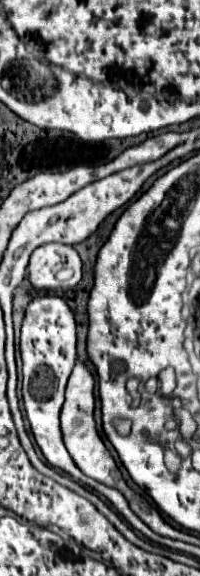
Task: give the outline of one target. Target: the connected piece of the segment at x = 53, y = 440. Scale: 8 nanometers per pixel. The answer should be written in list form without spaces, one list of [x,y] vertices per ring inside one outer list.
[[[42,295],[30,301],[28,309],[26,309],[26,317],[22,323],[22,335],[20,335],[20,355],[22,355],[22,363],[30,365],[32,363],[32,371],[24,371],[24,387],[22,387],[22,399],[24,399],[24,407],[26,407],[26,415],[30,421],[30,429],[32,435],[42,451],[42,455],[46,457],[46,462],[58,470],[68,473],[72,479],[78,479],[78,483],[86,483],[88,487],[94,487],[94,491],[102,491],[102,495],[112,503],[116,510],[122,511],[124,519],[136,529],[142,531],[142,535],[146,535],[150,541],[154,543],[162,543],[162,546],[182,547],[182,541],[176,539],[168,539],[162,535],[156,535],[148,525],[144,525],[128,507],[126,499],[122,497],[120,491],[106,487],[90,477],[86,477],[74,463],[74,459],[70,459],[70,453],[66,451],[64,443],[62,443],[62,431],[60,431],[60,409],[64,403],[64,389],[66,389],[66,381],[70,377],[70,371],[74,369],[76,363],[76,323],[74,323],[74,313],[72,309],[66,305],[66,301],[58,295]]]

